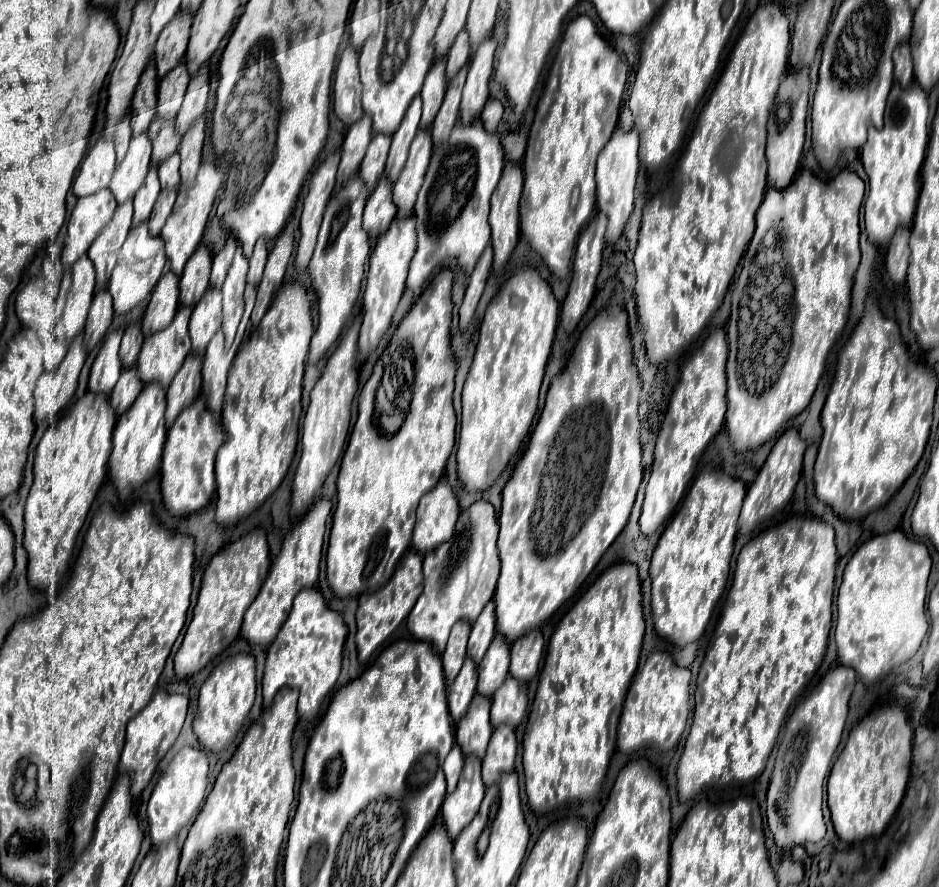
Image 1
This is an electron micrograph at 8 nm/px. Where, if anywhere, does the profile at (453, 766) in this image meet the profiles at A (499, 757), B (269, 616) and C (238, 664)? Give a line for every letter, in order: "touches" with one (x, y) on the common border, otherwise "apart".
A: apart
B: apart
C: apart

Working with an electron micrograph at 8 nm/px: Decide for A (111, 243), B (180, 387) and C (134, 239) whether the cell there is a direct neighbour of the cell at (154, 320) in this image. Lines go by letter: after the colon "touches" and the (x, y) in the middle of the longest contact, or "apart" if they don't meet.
A: apart
B: apart
C: touches (154, 286)

